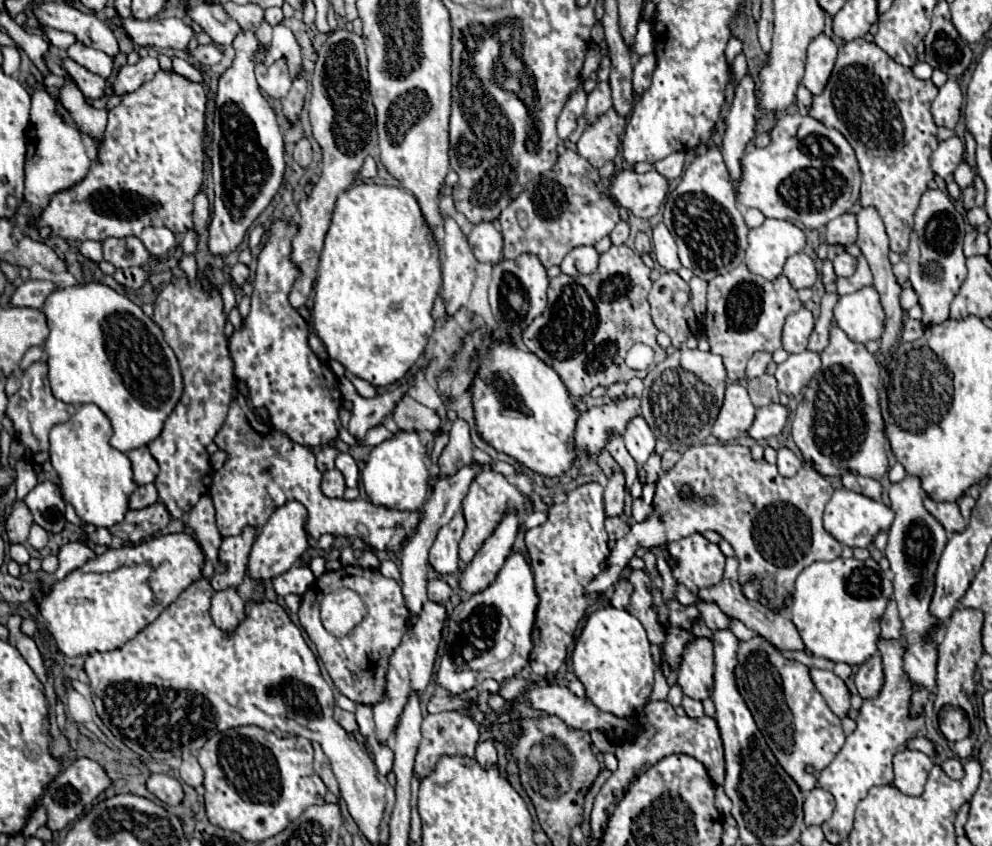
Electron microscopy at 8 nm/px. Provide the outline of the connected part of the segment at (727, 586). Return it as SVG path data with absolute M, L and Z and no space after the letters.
M734 557L726 559L726 571L724 571L724 581L720 581L720 585L712 585L712 589L700 589L700 599L706 603L716 603L728 617L736 617L740 619L748 629L760 633L762 637L770 639L778 649L782 651L806 651L804 643L800 641L800 635L796 633L796 627L792 625L792 621L780 613L772 613L768 611L764 605L760 605L758 601L748 601L738 585L738 561Z

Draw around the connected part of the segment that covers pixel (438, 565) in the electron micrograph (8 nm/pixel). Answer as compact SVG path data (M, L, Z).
M458 511L454 519L438 531L438 537L430 549L430 565L436 569L436 573L450 575L458 571L458 543L464 535L464 529L464 515Z

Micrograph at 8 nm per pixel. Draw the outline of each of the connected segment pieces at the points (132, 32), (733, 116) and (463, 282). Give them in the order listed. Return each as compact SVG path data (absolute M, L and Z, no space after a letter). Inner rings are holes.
M176 17L168 19L150 19L150 21L138 21L138 19L124 19L122 21L128 37L134 39L138 45L154 45L154 47L172 47L172 49L186 49L188 41L194 35L194 29L184 21Z
M746 75L736 89L736 99L732 101L730 115L726 119L726 135L722 143L724 161L734 187L736 181L740 181L740 161L746 153L746 145L754 139L756 113L758 109L756 109L754 81L750 75Z
M452 217L444 219L444 239L440 249L444 295L450 299L446 313L454 315L470 299L474 281L478 277L478 261L472 257L468 239Z

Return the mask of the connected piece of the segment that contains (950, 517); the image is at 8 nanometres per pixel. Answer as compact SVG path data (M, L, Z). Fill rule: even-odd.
M926 497L924 507L942 523L942 527L948 533L960 533L960 529L964 529L964 525L968 525L964 521L964 517L960 517L960 509L956 503L936 503L930 497Z

